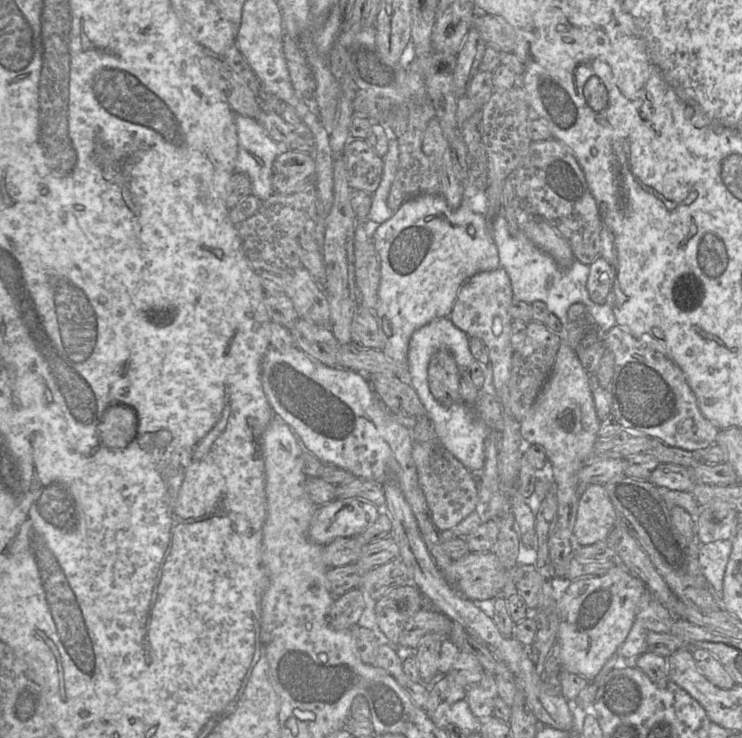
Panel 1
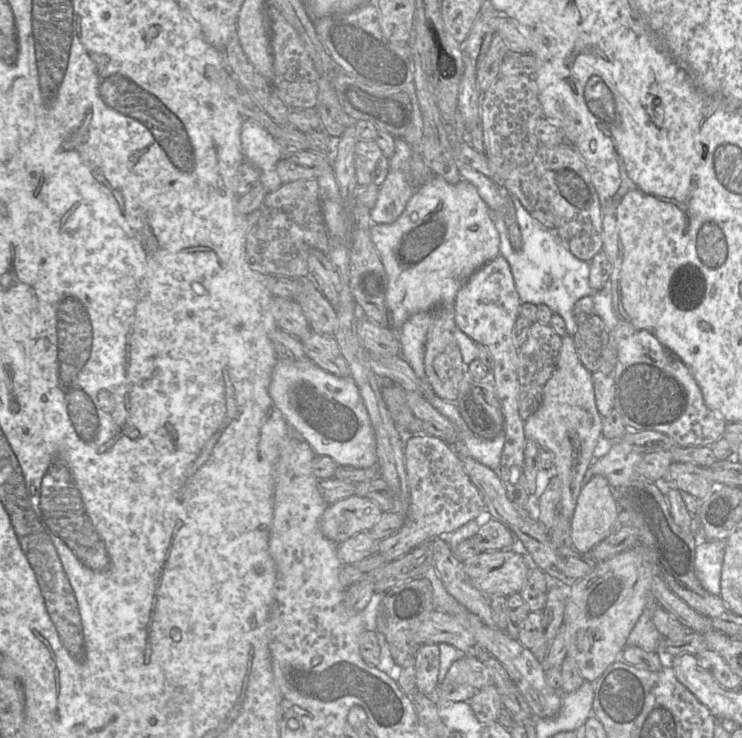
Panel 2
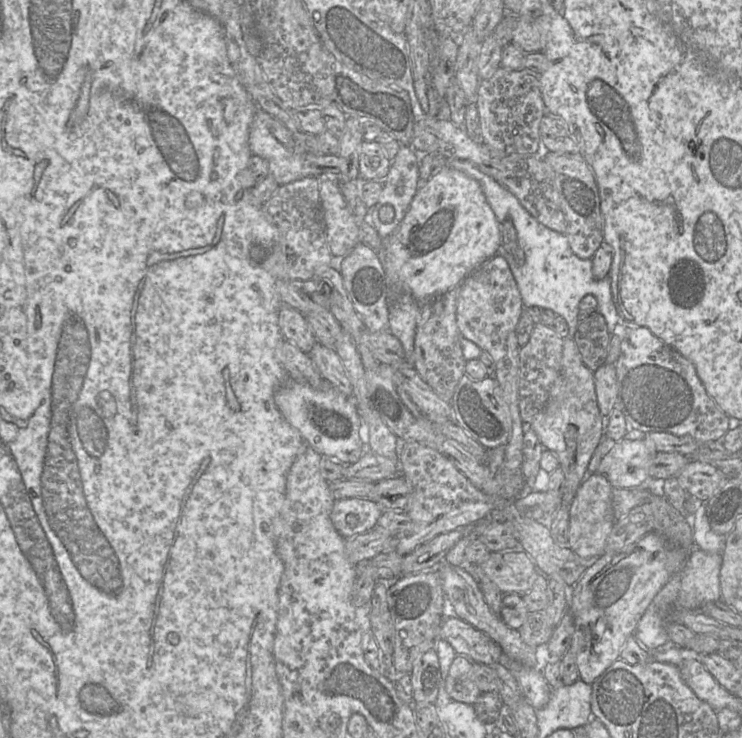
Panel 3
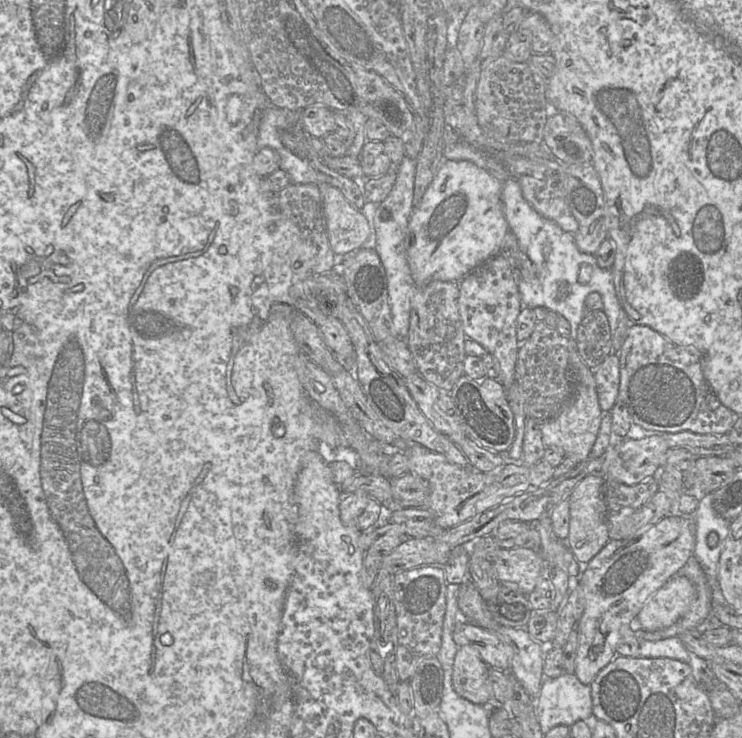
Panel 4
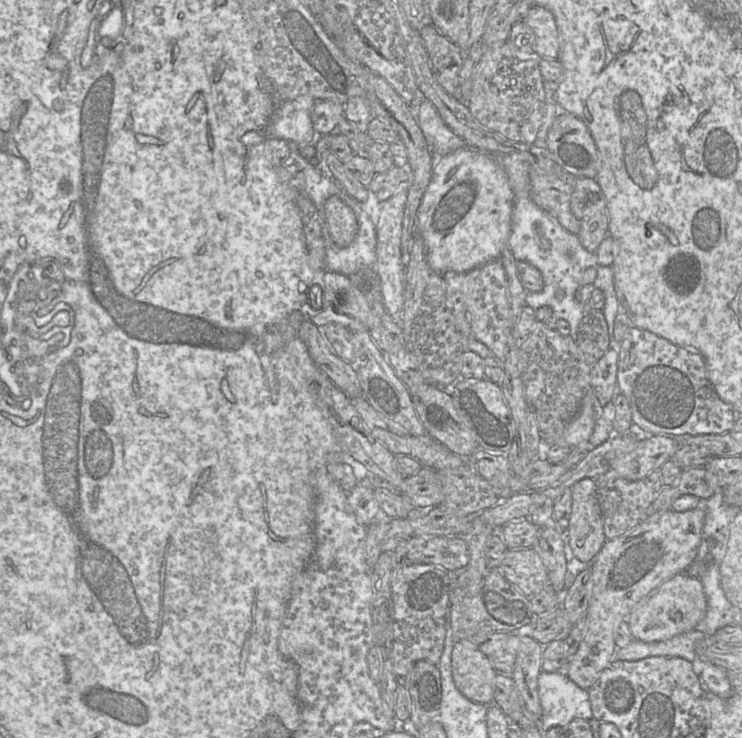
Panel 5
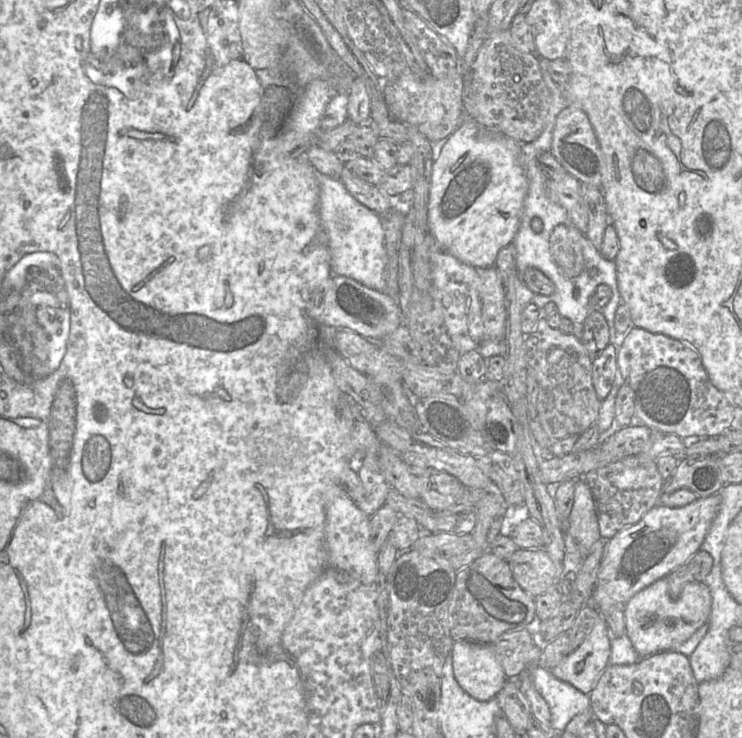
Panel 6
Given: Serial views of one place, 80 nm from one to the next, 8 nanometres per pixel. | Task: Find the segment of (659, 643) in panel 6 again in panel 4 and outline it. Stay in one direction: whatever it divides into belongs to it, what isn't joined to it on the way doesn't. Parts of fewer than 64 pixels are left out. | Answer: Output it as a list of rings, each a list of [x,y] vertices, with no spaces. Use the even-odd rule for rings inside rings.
[[[673,576],[643,606],[635,620],[639,629],[652,632],[679,621],[696,598],[696,589],[684,576]]]

